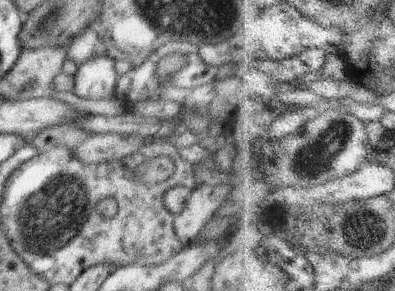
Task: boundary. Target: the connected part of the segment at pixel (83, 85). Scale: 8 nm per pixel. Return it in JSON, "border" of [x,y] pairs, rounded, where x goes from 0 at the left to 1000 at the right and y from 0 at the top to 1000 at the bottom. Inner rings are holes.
{"border":[[[271,186],[228,199],[190,247],[187,323],[223,344],[278,344],[294,333],[291,206]]]}

